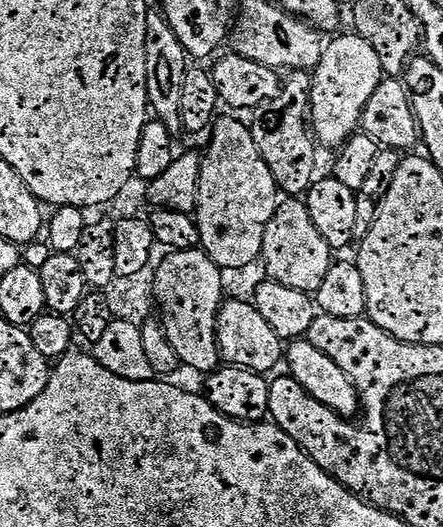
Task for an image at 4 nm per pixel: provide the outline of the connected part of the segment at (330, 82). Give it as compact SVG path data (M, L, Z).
M354 32L340 33L326 43L323 59L313 71L311 84L311 117L309 125L318 141L327 146L342 147L343 143L360 129L365 104L379 87L385 75L381 68L381 56L373 52L369 44Z

